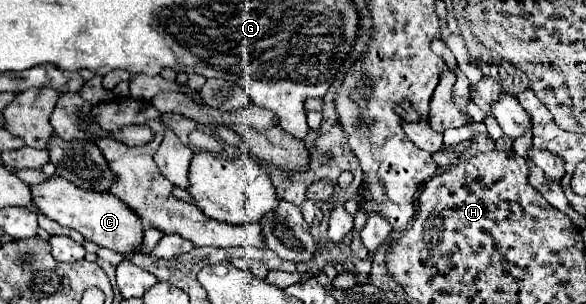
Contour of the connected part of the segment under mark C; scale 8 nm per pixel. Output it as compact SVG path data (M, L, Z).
M52 176L48 182L32 186L34 204L40 208L40 212L52 220L56 220L62 226L78 230L86 240L98 244L100 248L114 250L118 254L130 256L136 254L142 248L144 240L144 226L142 220L128 204L124 204L114 194L98 194L88 192L82 188L76 188L72 182Z

